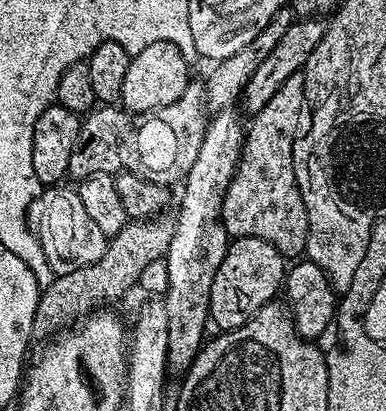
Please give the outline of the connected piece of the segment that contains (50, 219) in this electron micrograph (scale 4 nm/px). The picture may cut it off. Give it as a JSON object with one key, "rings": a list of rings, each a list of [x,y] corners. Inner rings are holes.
{"rings":[[[45,187],[28,208],[28,225],[32,227],[42,246],[42,254],[46,254],[46,262],[50,262],[50,270],[56,276],[82,270],[82,266],[90,266],[90,262],[98,262],[109,241],[109,237],[104,236],[90,219],[90,214],[86,214],[79,191],[75,187],[64,187]]]}

